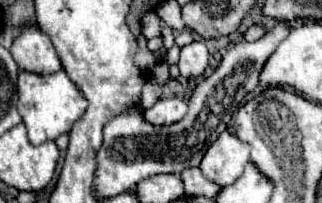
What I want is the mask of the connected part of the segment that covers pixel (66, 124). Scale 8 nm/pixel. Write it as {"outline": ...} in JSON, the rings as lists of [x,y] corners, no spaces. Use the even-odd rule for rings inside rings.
{"outline":[[[23,70],[19,72],[17,94],[19,94],[19,114],[23,118],[29,142],[33,146],[39,146],[47,140],[57,140],[61,134],[67,134],[87,110],[85,96],[73,84],[65,70],[53,74],[35,74]]]}

